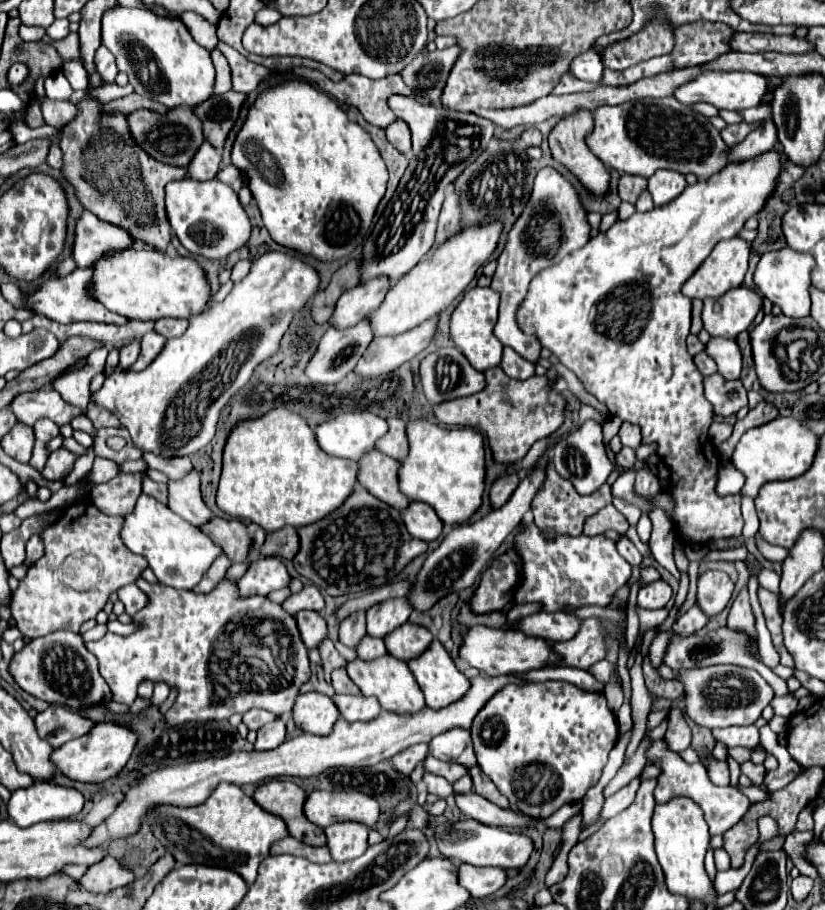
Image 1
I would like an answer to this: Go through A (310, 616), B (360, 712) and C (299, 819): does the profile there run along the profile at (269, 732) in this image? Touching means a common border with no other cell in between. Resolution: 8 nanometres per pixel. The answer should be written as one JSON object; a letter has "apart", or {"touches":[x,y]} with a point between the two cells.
{"A":"apart","B":"apart","C":"apart"}

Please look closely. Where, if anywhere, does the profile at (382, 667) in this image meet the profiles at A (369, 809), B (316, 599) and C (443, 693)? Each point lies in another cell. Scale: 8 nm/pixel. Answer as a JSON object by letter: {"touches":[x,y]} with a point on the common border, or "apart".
{"A":"apart","B":"apart","C":{"touches":[417,684]}}

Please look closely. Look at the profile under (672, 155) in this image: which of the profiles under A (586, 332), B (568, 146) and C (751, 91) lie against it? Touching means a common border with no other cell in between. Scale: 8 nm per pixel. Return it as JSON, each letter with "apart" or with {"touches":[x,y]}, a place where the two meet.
{"A":{"touches":[712,173]},"B":{"touches":[589,147]},"C":{"touches":[681,101]}}

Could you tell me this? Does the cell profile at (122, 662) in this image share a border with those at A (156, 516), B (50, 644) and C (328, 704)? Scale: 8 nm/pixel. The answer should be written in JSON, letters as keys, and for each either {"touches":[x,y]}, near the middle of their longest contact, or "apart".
{"A":{"touches":[174,587]},"B":{"touches":[99,670]},"C":{"touches":[294,703]}}

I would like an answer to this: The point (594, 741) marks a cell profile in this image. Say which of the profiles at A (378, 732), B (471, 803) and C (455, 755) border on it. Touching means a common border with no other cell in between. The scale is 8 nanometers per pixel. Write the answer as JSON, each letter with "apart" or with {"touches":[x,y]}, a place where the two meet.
{"A":{"touches":[491,697]},"B":{"touches":[522,812]},"C":{"touches":[472,746]}}

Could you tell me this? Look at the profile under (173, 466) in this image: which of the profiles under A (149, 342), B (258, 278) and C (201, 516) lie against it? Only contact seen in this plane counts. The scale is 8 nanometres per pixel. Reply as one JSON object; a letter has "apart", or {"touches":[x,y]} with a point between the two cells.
{"A":"apart","B":{"touches":[165,455]},"C":{"touches":[182,475]}}

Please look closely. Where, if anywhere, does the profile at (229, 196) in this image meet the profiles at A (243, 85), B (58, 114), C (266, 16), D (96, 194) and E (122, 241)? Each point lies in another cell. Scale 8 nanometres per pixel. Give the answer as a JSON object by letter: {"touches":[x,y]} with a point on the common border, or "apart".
{"A":"apart","B":"apart","C":"apart","D":{"touches":[164,201]},"E":"apart"}

